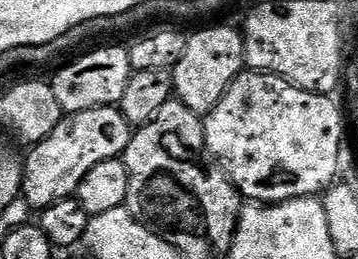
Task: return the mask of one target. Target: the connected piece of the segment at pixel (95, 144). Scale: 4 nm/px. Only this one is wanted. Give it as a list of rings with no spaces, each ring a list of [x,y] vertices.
[[[115,106],[81,110],[64,115],[58,126],[44,140],[30,149],[31,153],[28,154],[23,164],[21,196],[27,201],[28,209],[42,210],[62,200],[72,199],[78,193],[85,174],[89,174],[89,170],[97,166],[97,162],[109,162],[122,157],[127,151],[132,135],[133,125],[119,113],[118,107]]]

